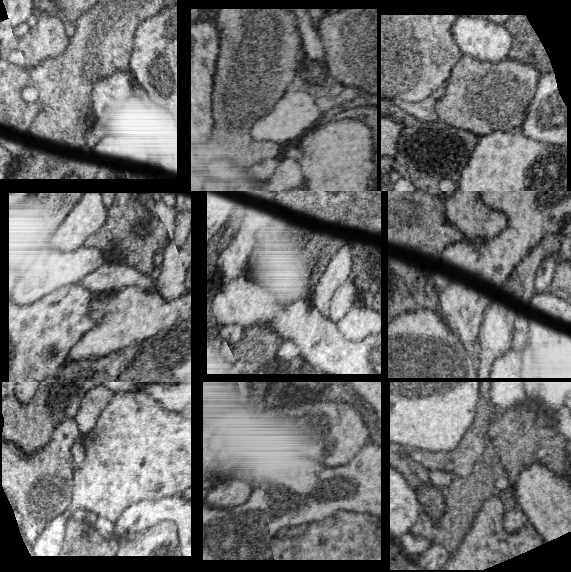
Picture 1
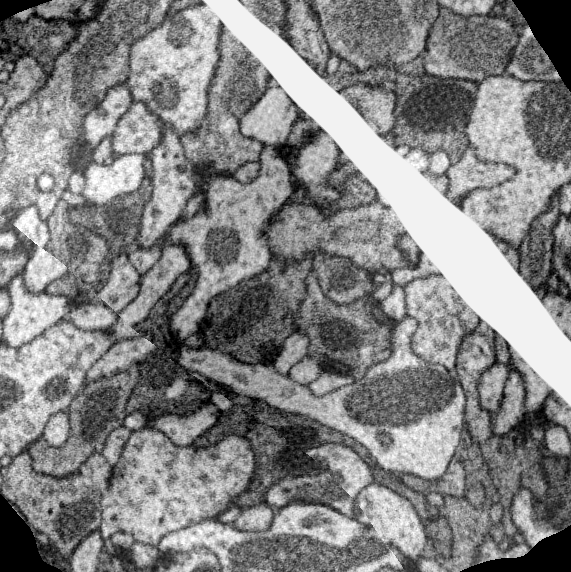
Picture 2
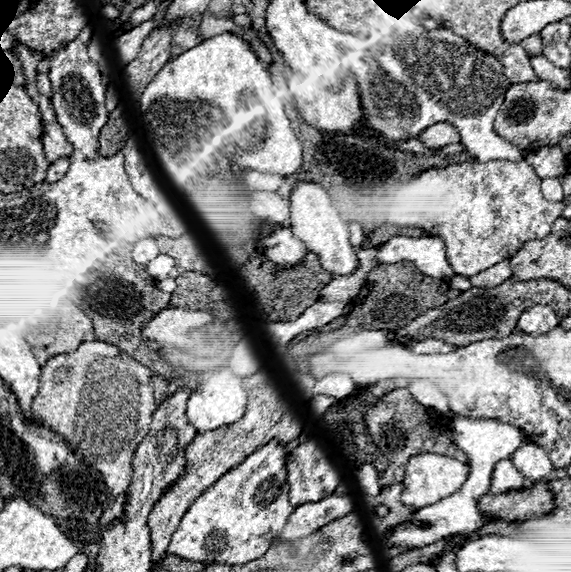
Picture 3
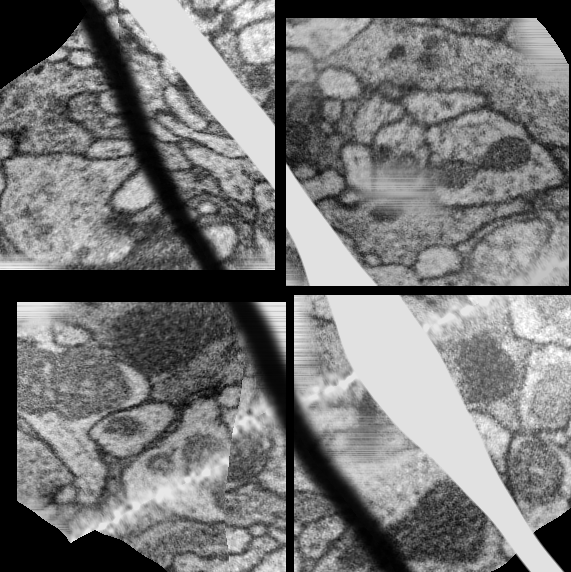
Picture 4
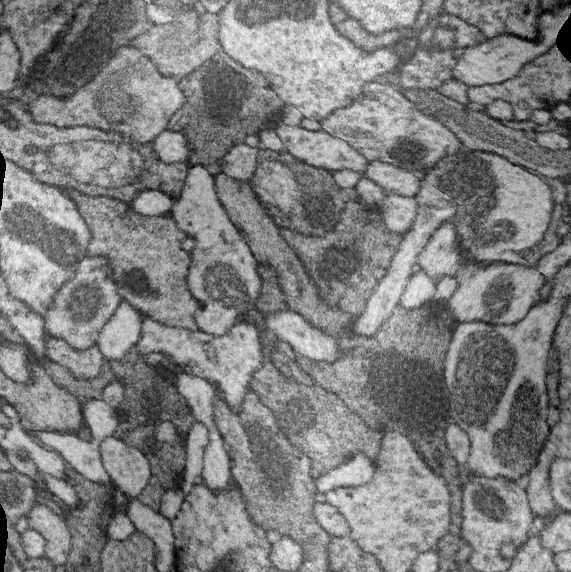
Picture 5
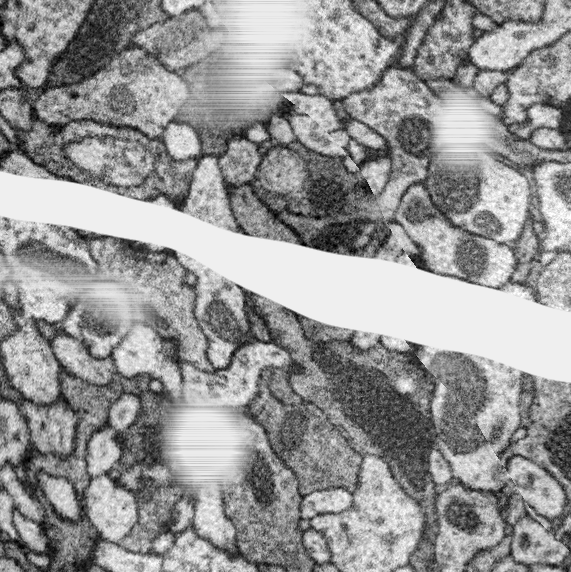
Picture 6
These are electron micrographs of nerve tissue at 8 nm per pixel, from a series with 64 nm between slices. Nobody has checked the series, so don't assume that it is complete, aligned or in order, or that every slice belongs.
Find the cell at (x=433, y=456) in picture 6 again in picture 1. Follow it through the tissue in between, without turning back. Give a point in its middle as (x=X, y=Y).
(x=229, y=494)

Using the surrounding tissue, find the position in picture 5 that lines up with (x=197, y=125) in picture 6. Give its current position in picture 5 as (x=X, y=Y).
(x=192, y=129)

